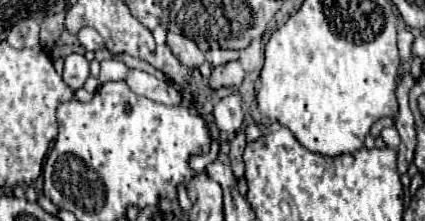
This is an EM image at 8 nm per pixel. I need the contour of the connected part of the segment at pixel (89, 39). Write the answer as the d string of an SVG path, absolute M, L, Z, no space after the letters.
M92 27L80 29L78 39L80 39L82 47L86 47L88 51L100 51L100 49L104 49L104 39L100 37L98 31L92 31Z

